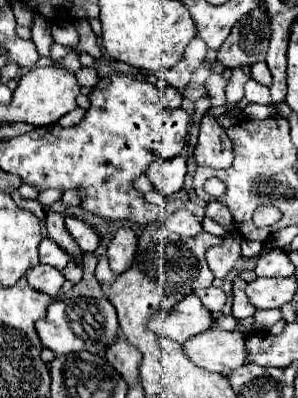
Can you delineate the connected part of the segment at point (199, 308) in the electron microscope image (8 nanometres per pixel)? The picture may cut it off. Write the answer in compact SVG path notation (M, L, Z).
M187 295L175 305L171 315L167 315L165 319L157 315L151 321L151 329L167 339L185 343L187 339L191 339L191 335L199 335L201 331L211 329L213 323L215 315L211 315L207 307L203 307L201 299L197 295Z

